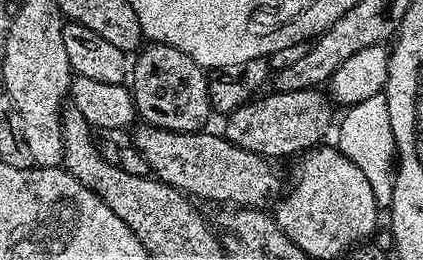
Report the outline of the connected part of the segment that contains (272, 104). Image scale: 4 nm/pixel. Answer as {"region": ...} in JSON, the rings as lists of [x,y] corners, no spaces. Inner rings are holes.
{"region":[[[317,89],[290,93],[275,91],[270,94],[251,100],[227,115],[226,128],[222,132],[230,143],[253,154],[279,160],[290,154],[296,156],[313,149],[325,139],[323,136],[329,132],[330,125],[331,130],[335,125],[335,107],[331,99]]]}

